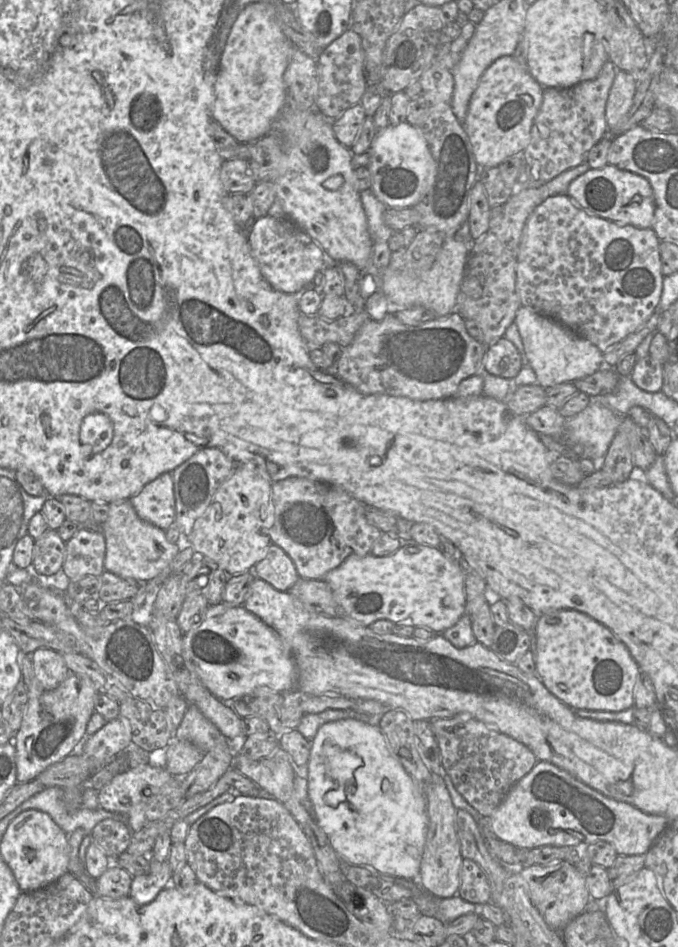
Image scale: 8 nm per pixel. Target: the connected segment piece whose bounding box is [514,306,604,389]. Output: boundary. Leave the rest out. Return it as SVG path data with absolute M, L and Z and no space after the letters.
M521 306L514 323L518 327L529 365L536 374L537 384L545 389L564 382L575 382L604 367L603 352L557 320Z

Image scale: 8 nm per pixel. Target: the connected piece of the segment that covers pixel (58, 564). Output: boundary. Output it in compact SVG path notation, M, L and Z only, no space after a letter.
M48 529L35 540L31 571L36 577L50 577L61 571L65 559L66 542L57 530Z

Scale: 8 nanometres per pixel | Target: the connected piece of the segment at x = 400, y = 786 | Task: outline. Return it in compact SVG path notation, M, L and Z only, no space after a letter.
M354 718L341 719L323 724L318 729L315 738L310 742L310 755L306 769L308 798L315 812L316 823L326 834L331 847L336 852L341 862L357 865L383 875L402 878L407 881L417 881L420 873L428 825L426 798L418 789L412 778L406 773L402 765L389 752L386 740L378 726L373 726Z

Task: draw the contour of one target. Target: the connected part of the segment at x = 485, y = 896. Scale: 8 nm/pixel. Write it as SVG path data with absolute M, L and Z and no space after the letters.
M463 859L461 863L457 895L473 904L484 904L491 900L486 874L477 863L470 859Z

